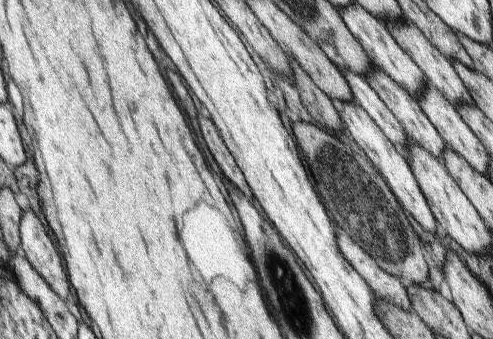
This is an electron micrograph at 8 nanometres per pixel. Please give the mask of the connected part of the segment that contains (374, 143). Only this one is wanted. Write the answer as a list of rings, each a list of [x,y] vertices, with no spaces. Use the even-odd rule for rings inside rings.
[[[342,102],[340,105],[342,111],[343,123],[346,132],[353,137],[355,143],[366,151],[367,157],[378,167],[378,171],[382,172],[383,177],[389,184],[391,191],[399,199],[400,203],[411,215],[421,224],[421,227],[432,233],[440,233],[440,228],[431,213],[427,200],[411,171],[408,161],[395,149],[394,143],[389,141],[389,138],[383,133],[382,128],[378,123],[359,105],[357,102]]]

